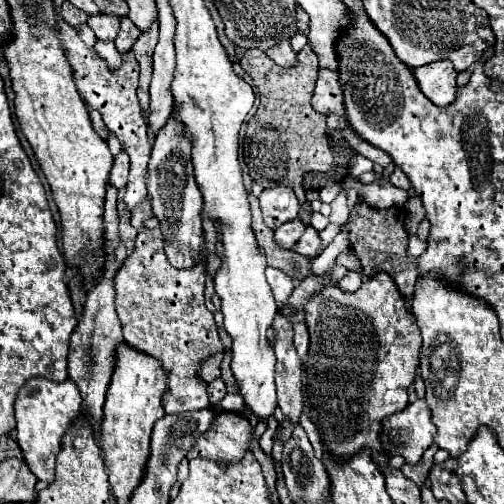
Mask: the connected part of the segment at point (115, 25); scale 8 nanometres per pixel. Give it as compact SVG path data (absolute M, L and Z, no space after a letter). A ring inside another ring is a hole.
M115 15L89 17L87 25L93 29L93 33L99 41L115 41L115 37L119 33L119 17L115 17Z

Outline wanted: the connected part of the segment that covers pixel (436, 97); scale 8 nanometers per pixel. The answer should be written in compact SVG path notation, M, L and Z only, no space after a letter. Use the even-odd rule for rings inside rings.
M435 61L417 67L413 75L423 95L437 107L445 107L457 97L457 83L455 83L457 73L449 61Z

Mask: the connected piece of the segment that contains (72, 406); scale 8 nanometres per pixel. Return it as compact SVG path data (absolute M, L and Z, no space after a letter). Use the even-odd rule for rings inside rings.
M35 377L17 395L17 405L15 405L17 443L23 451L23 459L27 461L29 469L39 481L47 483L55 481L55 457L61 451L63 435L69 431L79 413L81 413L81 393L71 379L57 385L53 381Z

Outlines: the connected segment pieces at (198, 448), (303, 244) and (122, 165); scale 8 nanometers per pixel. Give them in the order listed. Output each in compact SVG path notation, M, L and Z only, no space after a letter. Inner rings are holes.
M219 413L211 423L209 431L201 435L187 459L209 459L221 465L237 465L247 453L253 439L251 423L239 413Z
M311 225L305 229L305 233L301 235L301 239L297 241L295 245L295 251L305 255L305 257L317 257L321 249L321 237L319 237L319 231L313 229Z
M121 151L119 155L115 155L109 183L113 183L117 189L121 189L127 185L127 177L129 177L129 155L125 151Z

